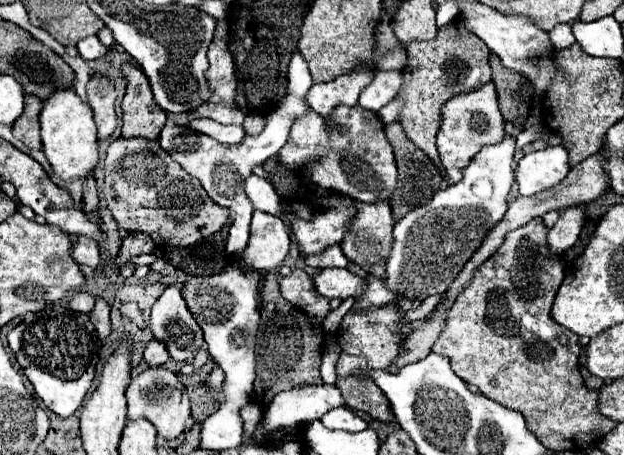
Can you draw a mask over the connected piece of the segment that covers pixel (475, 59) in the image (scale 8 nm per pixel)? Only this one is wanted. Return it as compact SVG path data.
M454 19L450 25L440 27L438 35L432 41L412 41L406 45L408 51L408 63L402 71L402 87L396 95L396 99L402 101L402 111L398 115L398 123L404 127L406 137L418 147L422 149L430 161L434 165L438 165L438 171L442 171L442 163L438 159L438 151L436 151L436 133L438 127L442 123L442 105L452 99L454 95L460 95L464 91L474 91L476 87L482 87L486 81L490 81L490 65L488 65L488 55L490 49L486 47L486 43L482 43L476 35L472 35L470 31L466 31L462 19Z

